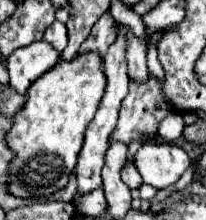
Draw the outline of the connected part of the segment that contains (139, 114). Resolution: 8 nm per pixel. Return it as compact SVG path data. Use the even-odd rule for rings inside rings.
M149 77L145 85L131 81L109 143L149 143L149 139L157 135L161 119L165 119L169 113L171 109L165 103L161 85L155 81L155 77Z

